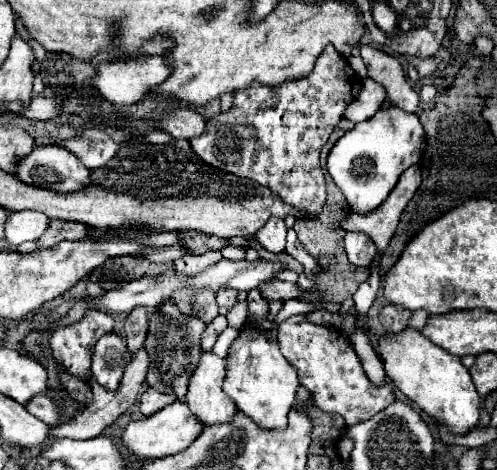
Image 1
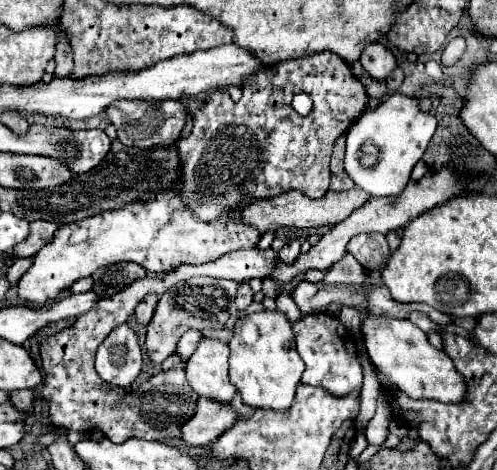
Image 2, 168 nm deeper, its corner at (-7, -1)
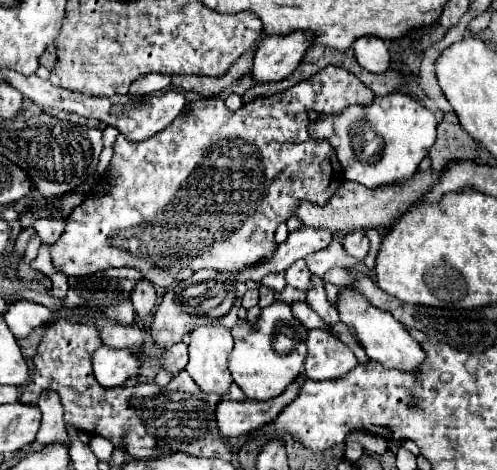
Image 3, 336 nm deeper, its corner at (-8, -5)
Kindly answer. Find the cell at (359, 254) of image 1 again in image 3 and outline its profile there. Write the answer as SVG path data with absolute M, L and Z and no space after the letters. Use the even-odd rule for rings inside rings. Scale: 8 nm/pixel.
M362 229L344 235L342 245L344 245L344 251L348 255L352 255L354 259L358 259L358 261L362 261L366 257L366 253L368 253L368 237L366 237L366 233Z

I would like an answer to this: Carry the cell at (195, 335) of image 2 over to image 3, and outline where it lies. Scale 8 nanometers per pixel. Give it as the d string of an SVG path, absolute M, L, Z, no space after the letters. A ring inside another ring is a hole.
M176 343L170 349L162 351L160 355L160 367L166 369L172 377L178 375L188 363L188 347L184 343Z

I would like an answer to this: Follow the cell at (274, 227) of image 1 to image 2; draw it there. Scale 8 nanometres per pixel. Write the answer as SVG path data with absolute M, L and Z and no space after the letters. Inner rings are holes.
M291 239L283 245L283 249L279 251L279 259L285 261L285 263L293 263L295 257L299 255L299 247L301 247L301 241L299 239Z

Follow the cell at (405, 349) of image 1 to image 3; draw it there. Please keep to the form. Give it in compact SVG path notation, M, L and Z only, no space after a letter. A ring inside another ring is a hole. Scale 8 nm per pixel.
M342 287L338 293L338 301L336 301L336 309L340 315L340 321L354 331L358 343L364 347L366 355L372 361L382 363L384 367L392 367L392 369L404 369L408 373L420 369L422 359L424 359L424 351L420 349L420 345L410 337L410 333L406 331L404 325L400 325L398 321L394 321L392 313L376 309L366 297L360 297L360 293L352 293L352 289Z

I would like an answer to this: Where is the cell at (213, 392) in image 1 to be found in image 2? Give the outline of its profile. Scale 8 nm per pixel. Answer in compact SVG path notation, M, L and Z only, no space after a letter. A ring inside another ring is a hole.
M203 339L187 361L187 381L191 389L207 399L231 403L237 389L229 383L229 347L219 339Z

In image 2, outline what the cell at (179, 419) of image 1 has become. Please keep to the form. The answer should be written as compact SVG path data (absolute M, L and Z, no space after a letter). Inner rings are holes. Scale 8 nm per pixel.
M199 397L195 415L185 425L181 425L179 441L193 447L209 445L223 433L223 429L231 427L235 419L237 415L229 405Z

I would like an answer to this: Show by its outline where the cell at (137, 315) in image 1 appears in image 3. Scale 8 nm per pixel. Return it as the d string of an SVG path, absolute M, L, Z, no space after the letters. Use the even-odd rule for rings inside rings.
M140 279L140 281L136 281L130 299L132 299L132 305L134 305L136 315L138 315L140 319L144 319L146 315L152 313L154 305L156 305L156 289L152 287L150 281Z

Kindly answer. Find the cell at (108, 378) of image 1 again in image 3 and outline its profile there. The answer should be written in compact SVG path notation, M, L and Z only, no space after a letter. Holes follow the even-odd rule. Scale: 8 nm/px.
M112 347L96 349L96 353L92 353L92 367L98 383L104 387L124 385L140 373L140 361L130 351Z

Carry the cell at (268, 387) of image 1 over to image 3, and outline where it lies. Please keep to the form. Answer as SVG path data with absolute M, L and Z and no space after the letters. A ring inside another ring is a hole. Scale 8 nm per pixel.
M274 301L270 307L262 309L260 319L250 325L246 321L238 321L232 329L234 349L230 353L230 373L234 383L244 391L248 399L268 401L284 393L284 389L298 377L304 369L306 357L306 337L308 329L292 315L288 303Z

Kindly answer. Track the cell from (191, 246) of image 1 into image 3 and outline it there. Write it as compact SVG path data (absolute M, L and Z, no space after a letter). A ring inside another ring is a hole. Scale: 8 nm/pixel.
M326 67L322 71L318 71L316 75L312 75L308 81L302 81L282 93L270 95L270 97L260 97L254 99L252 103L242 105L238 111L230 111L224 105L222 97L210 97L210 99L202 99L202 101L192 101L186 103L188 113L176 117L176 121L172 125L168 125L168 129L162 129L160 133L156 133L156 137L150 137L148 141L140 141L136 145L132 145L132 141L128 141L122 133L116 137L112 149L114 155L118 155L118 163L112 161L110 163L110 189L104 195L92 195L88 197L68 219L66 229L60 236L60 239L50 248L51 261L58 271L62 271L68 277L82 277L82 275L92 275L96 271L104 271L110 267L132 267L138 269L142 273L144 279L148 279L154 285L160 287L172 287L174 283L180 283L188 277L192 277L198 269L216 269L216 271L240 271L246 269L248 265L256 265L256 261L264 261L264 257L272 257L272 253L276 251L276 239L274 239L274 231L280 223L286 223L294 211L296 205L300 201L310 201L314 205L324 205L332 193L340 187L340 179L344 179L340 163L336 159L334 149L330 147L330 143L326 141L312 141L308 135L308 111L322 111L322 113L340 113L344 107L354 105L354 103L368 103L374 99L374 93L358 81L356 75L338 69L338 67Z

